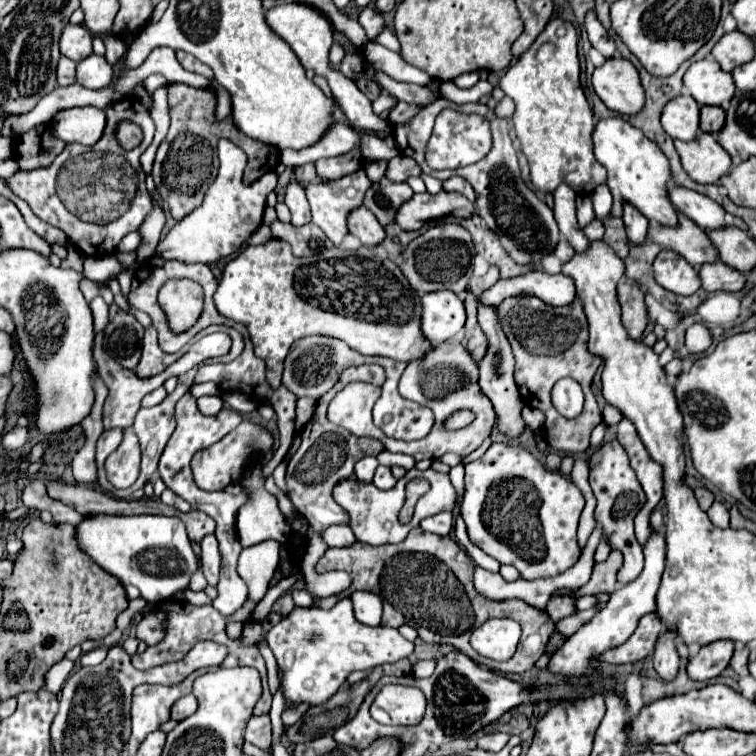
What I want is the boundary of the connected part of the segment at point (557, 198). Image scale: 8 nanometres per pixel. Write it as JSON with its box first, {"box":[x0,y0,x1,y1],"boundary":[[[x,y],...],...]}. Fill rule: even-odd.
{"box":[554,185,590,253],"boundary":[[[558,185],[554,191],[554,217],[558,221],[562,237],[574,247],[576,253],[586,253],[590,249],[590,241],[576,221],[576,193],[568,185]]]}

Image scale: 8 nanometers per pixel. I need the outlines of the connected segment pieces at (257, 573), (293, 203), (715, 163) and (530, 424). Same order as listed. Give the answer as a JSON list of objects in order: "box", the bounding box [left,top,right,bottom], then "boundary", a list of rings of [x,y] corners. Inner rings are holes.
[{"box":[238,541,280,601],"boundary":[[[264,541],[242,549],[238,559],[238,575],[248,585],[252,601],[260,601],[264,597],[280,563],[280,549],[280,541]]]},{"box":[286,181,310,225],"boundary":[[[292,181],[292,185],[288,185],[286,205],[292,211],[292,223],[294,225],[304,225],[310,221],[310,205],[306,201],[304,189],[296,181]]]},{"box":[674,133,732,183],"boundary":[[[698,133],[694,141],[674,141],[684,171],[698,183],[716,183],[730,171],[732,159],[712,133]]]},{"box":[522,405,544,431],"boundary":[[[526,405],[526,407],[522,409],[522,419],[524,419],[524,423],[526,423],[528,429],[536,431],[536,429],[540,429],[542,423],[544,423],[544,413],[540,413],[538,409],[532,409],[532,407]]]}]

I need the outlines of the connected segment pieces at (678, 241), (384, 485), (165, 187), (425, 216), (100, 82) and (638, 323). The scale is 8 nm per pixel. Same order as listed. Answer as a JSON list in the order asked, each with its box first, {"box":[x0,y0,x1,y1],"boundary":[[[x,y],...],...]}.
[{"box":[646,213,718,269],"boundary":[[[678,213],[676,227],[668,227],[668,225],[650,227],[646,241],[658,243],[660,247],[680,253],[686,261],[690,261],[694,269],[698,269],[704,263],[716,261],[716,255],[718,255],[714,245],[706,237],[704,229],[698,227],[692,219],[688,219],[682,213]]]},{"box":[372,465,396,489],"boundary":[[[380,465],[378,469],[376,469],[376,475],[374,475],[374,481],[372,481],[378,489],[392,489],[394,485],[396,485],[396,479],[392,477],[392,473],[390,473],[390,467],[384,467],[384,465]]]},{"box":[152,83,278,221],"boundary":[[[174,83],[168,85],[168,107],[170,107],[170,131],[166,139],[160,143],[152,177],[156,183],[156,191],[168,203],[170,213],[176,221],[190,215],[198,205],[202,205],[204,195],[212,179],[216,177],[216,145],[218,139],[226,137],[234,141],[248,155],[248,183],[254,183],[264,173],[270,173],[278,165],[278,149],[266,145],[262,141],[254,141],[246,137],[230,119],[216,119],[216,93],[214,89],[194,89],[190,85]]]},{"box":[396,191,474,231],"boundary":[[[440,191],[438,195],[416,193],[410,201],[406,201],[396,215],[396,225],[404,231],[418,231],[426,225],[426,221],[454,215],[454,217],[470,217],[474,213],[474,203],[462,197],[460,193]]]},{"box":[76,53,114,89],"boundary":[[[92,53],[76,65],[76,81],[88,89],[104,89],[114,81],[114,69],[104,57]]]},{"box":[618,281,648,339],"boundary":[[[622,281],[618,287],[618,299],[622,305],[622,323],[632,339],[640,339],[648,327],[648,307],[644,301],[646,293],[640,285]]]}]

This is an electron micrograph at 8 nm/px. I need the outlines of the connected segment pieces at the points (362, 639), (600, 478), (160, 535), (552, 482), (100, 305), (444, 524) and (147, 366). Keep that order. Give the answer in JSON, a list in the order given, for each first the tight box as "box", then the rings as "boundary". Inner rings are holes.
[{"box":[242,599,414,705],"boundary":[[[340,599],[330,609],[318,607],[294,607],[290,617],[284,617],[276,627],[264,634],[260,622],[245,626],[242,632],[244,645],[258,645],[265,638],[284,671],[284,697],[294,703],[322,705],[352,671],[368,671],[384,663],[394,663],[408,657],[414,651],[414,643],[406,641],[398,629],[392,627],[368,627],[356,621],[350,599]]]},{"box":[588,439,646,585],"boundary":[[[616,439],[596,449],[588,461],[590,461],[590,487],[598,501],[594,517],[596,517],[596,523],[602,525],[604,539],[610,543],[610,547],[618,549],[624,555],[624,565],[620,569],[620,583],[624,585],[624,583],[634,581],[644,567],[642,547],[638,547],[638,541],[634,537],[634,517],[644,505],[646,495],[642,491],[642,485],[638,485],[634,469],[630,469],[626,451]]]},{"box":[76,515,196,603],"boundary":[[[98,515],[98,517],[86,517],[82,523],[76,525],[76,543],[82,547],[82,551],[102,569],[106,569],[110,575],[118,577],[118,581],[128,587],[134,585],[140,589],[140,595],[150,603],[162,603],[168,597],[172,597],[176,591],[186,589],[192,571],[196,569],[196,557],[190,545],[190,539],[186,535],[186,529],[182,525],[180,517],[164,517],[164,515],[134,515],[134,517],[122,517],[122,515]]]},{"box":[460,443,584,581],"boundary":[[[492,443],[480,459],[466,465],[466,495],[460,505],[460,513],[470,541],[500,563],[514,565],[526,581],[560,575],[578,561],[580,549],[576,543],[576,527],[582,509],[584,497],[576,485],[560,473],[550,473],[522,447],[514,447],[510,443]]]},{"box":[90,295,108,333],"boundary":[[[98,295],[98,297],[92,299],[90,307],[92,307],[92,315],[94,315],[94,333],[100,333],[108,323],[108,305]]]},{"box":[420,511,454,537],"boundary":[[[446,511],[446,513],[432,515],[432,517],[426,517],[426,519],[420,523],[420,527],[422,527],[424,531],[434,533],[434,535],[442,535],[442,537],[446,537],[446,535],[450,533],[452,525],[454,525],[454,519],[452,519],[452,513],[448,513],[448,511]]]},{"box":[136,327,180,377],"boundary":[[[148,327],[144,335],[144,351],[142,359],[136,366],[136,374],[139,377],[151,377],[162,372],[170,363],[178,361],[180,355],[168,355],[160,349],[158,339],[156,339],[156,329]]]}]

